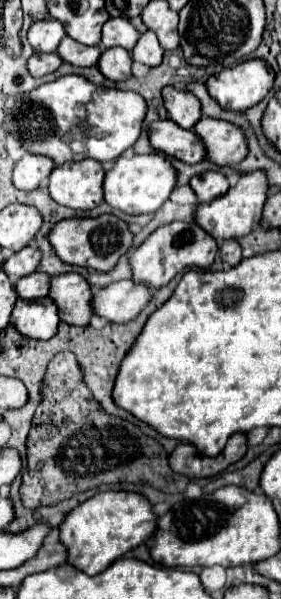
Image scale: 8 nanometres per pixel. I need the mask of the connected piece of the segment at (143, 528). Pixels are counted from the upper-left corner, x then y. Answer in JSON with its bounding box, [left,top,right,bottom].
[58,491,158,575]

